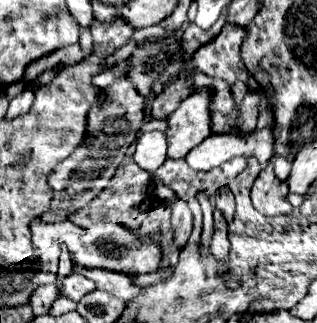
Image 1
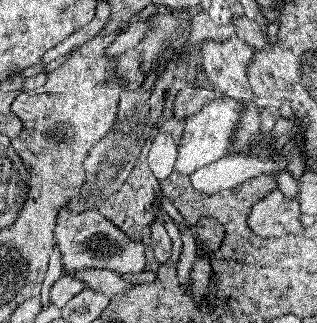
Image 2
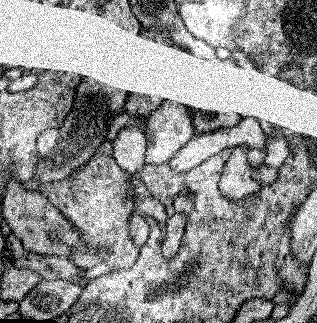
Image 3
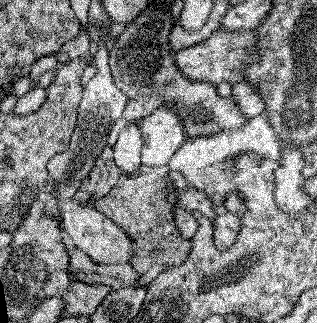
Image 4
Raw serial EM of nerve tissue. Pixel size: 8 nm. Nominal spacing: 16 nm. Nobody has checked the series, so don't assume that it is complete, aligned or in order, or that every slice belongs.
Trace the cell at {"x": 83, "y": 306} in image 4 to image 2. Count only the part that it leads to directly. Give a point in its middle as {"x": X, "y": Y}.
{"x": 65, "y": 289}

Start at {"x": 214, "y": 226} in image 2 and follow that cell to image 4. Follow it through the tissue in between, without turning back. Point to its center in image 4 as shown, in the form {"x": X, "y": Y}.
{"x": 236, "y": 204}

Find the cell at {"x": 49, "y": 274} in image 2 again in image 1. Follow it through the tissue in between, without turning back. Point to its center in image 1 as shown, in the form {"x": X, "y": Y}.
{"x": 65, "y": 267}

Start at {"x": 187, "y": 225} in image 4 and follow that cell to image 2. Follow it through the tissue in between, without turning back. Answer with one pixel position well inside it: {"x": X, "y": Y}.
{"x": 160, "y": 242}

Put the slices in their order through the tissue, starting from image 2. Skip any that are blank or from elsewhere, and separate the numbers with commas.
2, 1, 3, 4

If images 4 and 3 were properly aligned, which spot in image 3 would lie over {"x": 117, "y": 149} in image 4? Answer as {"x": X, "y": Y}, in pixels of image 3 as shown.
{"x": 118, "y": 148}

